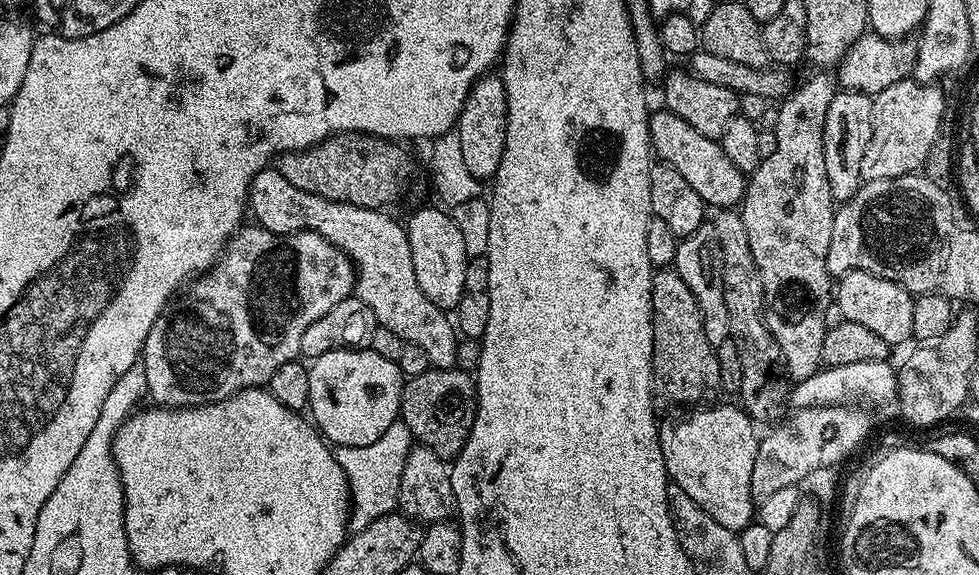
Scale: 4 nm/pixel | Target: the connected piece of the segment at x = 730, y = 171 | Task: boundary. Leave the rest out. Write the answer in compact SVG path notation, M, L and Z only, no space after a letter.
M667 110L659 111L653 111L648 117L648 133L655 159L674 166L674 170L678 170L678 174L682 174L682 178L686 178L686 182L690 182L690 186L698 194L698 198L704 200L705 205L712 207L713 204L713 209L716 210L735 209L744 198L745 173L740 172L738 166L734 166L734 162L730 162L730 158L726 158L726 150L722 150L719 140L711 140L706 138L706 134L698 134L698 130L694 130L694 126L690 126L690 122L682 122L682 118L678 118L678 114Z

